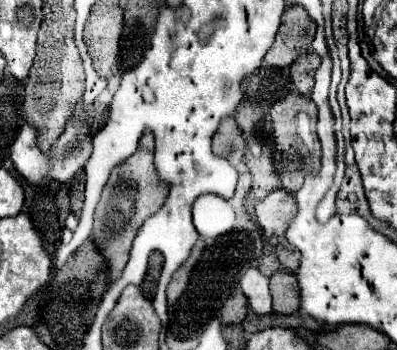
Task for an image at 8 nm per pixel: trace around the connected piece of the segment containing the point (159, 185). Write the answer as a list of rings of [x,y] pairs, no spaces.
[[[146,131],[138,143],[136,153],[112,169],[94,215],[94,241],[108,259],[110,279],[116,279],[122,273],[140,225],[146,221],[146,217],[164,205],[166,193],[168,185],[158,177],[154,167],[154,135]]]

